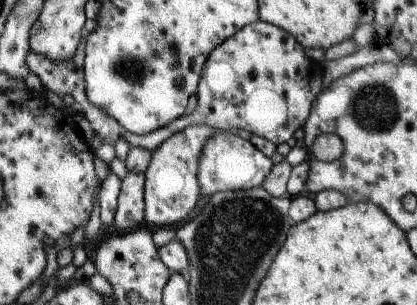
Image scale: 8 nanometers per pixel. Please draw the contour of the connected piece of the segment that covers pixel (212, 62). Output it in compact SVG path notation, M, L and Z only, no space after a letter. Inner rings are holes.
M253 21L243 26L216 46L203 64L196 90L196 107L189 115L183 115L164 127L146 135L133 134L121 128L119 134L130 146L141 146L148 151L161 144L168 136L180 131L187 125L204 124L217 131L247 130L275 146L287 142L297 128L304 125L311 103L321 90L321 66L311 62L303 53L303 47L286 30L277 28L265 21Z

